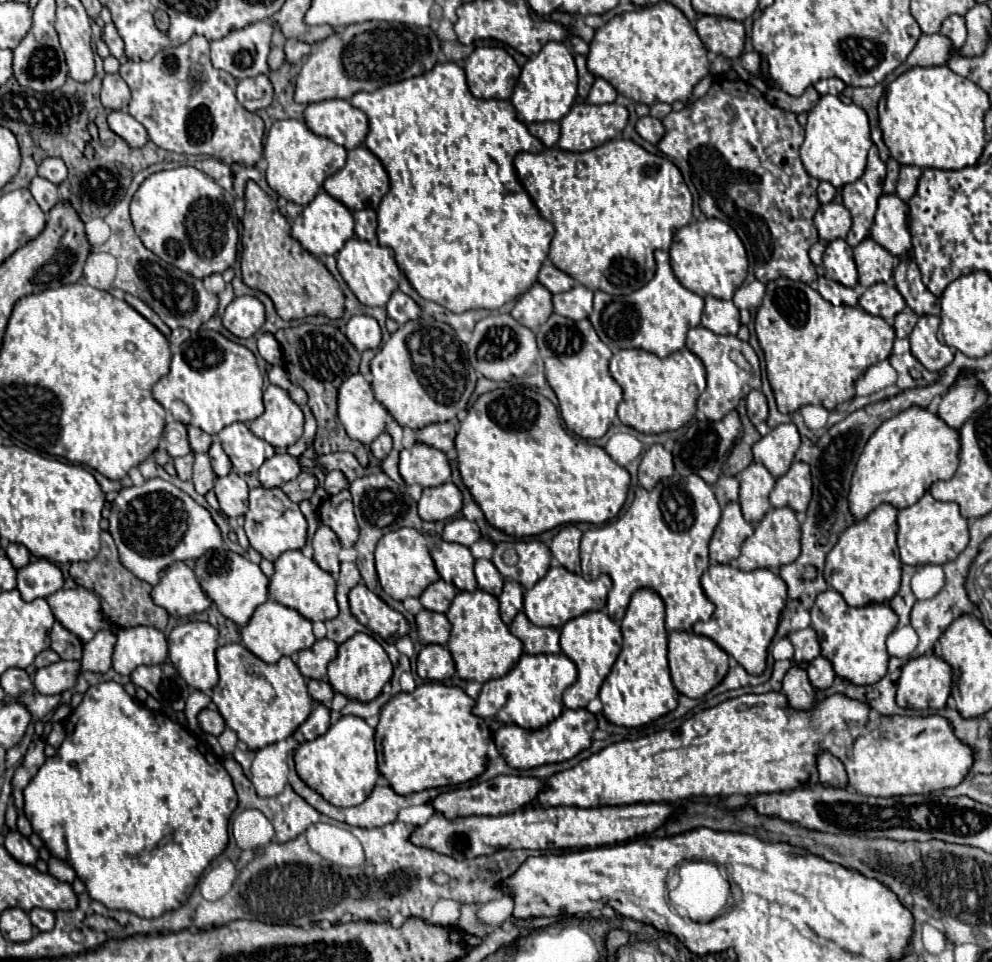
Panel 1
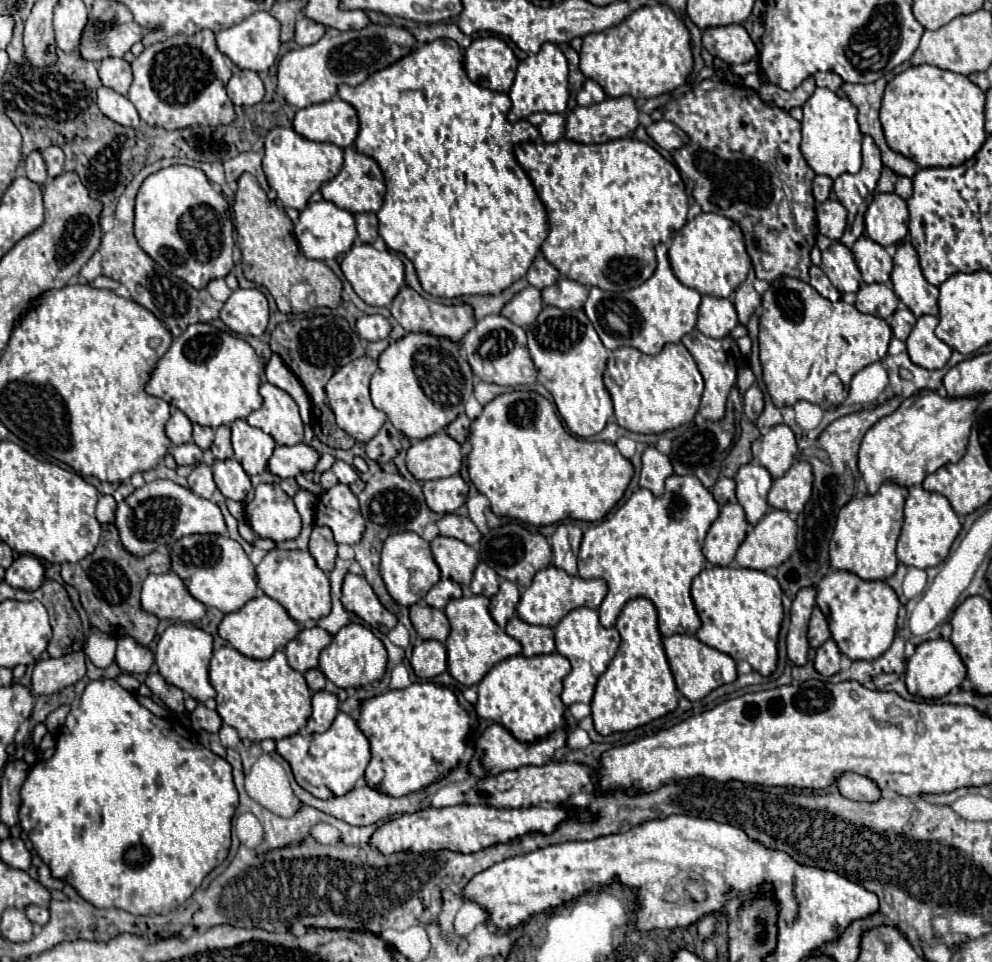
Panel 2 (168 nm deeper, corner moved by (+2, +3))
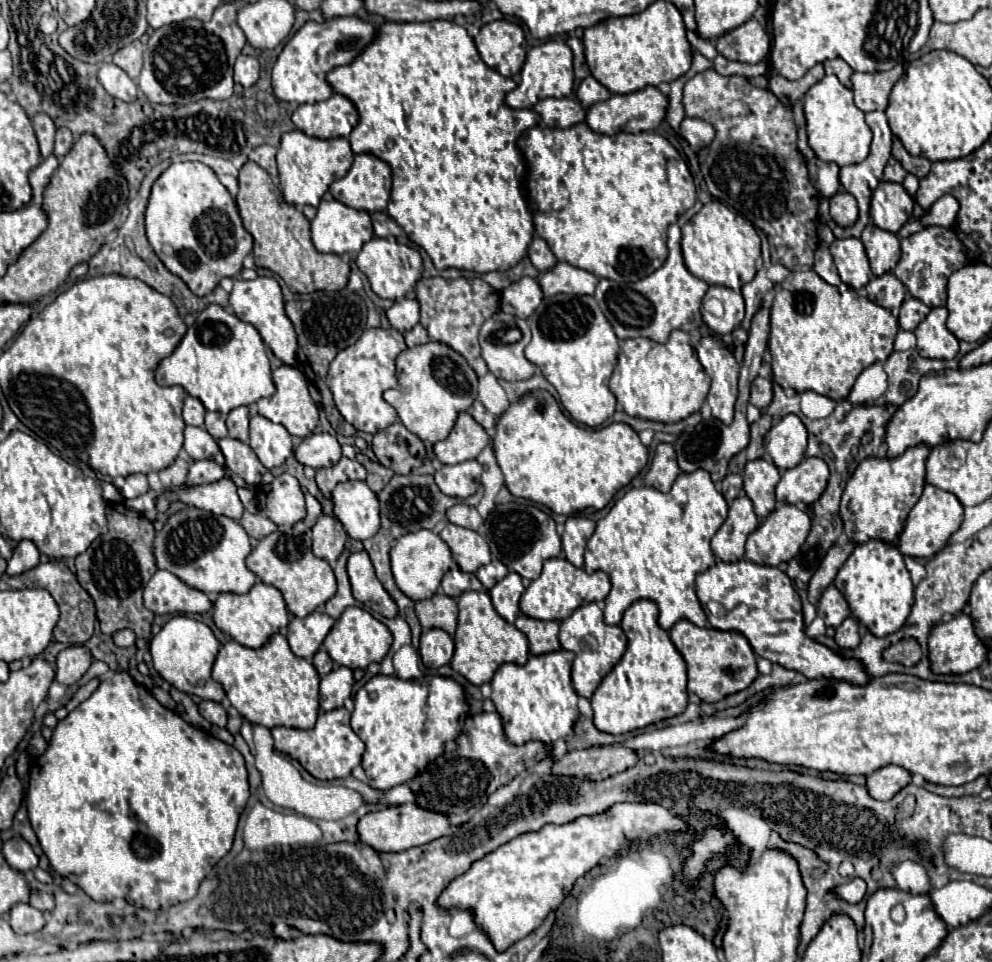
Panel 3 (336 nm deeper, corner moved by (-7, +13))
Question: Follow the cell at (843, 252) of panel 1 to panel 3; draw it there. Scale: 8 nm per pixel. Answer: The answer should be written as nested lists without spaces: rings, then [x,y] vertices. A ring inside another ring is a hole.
[[[859,238],[835,240],[829,246],[829,250],[831,250],[831,256],[833,256],[835,266],[839,270],[839,276],[845,284],[859,290],[871,280],[869,260],[867,260],[863,242]]]

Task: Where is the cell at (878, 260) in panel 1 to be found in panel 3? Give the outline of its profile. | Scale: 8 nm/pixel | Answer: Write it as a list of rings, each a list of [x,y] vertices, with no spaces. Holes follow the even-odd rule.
[[[865,226],[861,234],[861,242],[865,244],[865,252],[871,262],[871,270],[875,276],[891,272],[901,258],[899,238],[893,232],[881,230],[877,226]]]

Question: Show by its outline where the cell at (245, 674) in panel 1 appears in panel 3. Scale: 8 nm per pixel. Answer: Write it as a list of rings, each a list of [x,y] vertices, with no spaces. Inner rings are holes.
[[[273,634],[261,648],[245,648],[235,640],[221,646],[213,664],[213,680],[219,682],[231,706],[253,724],[265,728],[287,726],[311,730],[319,714],[319,674],[315,666],[297,658],[283,634]]]

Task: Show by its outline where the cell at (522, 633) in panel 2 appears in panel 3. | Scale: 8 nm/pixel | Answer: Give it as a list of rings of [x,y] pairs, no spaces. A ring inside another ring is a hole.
[[[519,614],[515,620],[515,626],[527,636],[529,650],[535,656],[555,652],[561,648],[559,638],[557,638],[557,634],[559,634],[557,622],[543,622],[543,620],[535,620],[525,614]]]

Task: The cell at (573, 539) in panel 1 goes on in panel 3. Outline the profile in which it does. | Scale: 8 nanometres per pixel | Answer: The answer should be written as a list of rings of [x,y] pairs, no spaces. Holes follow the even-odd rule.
[[[571,515],[565,522],[565,530],[561,536],[563,552],[565,558],[577,568],[583,568],[583,552],[593,530],[595,530],[595,522],[583,516]]]

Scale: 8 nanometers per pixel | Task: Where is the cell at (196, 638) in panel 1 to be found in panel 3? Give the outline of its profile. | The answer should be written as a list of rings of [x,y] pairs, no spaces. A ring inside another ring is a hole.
[[[173,616],[159,630],[159,634],[155,634],[149,642],[149,650],[153,656],[153,668],[163,676],[165,682],[169,682],[171,686],[175,686],[177,690],[189,696],[199,696],[203,700],[213,700],[213,702],[221,702],[225,696],[223,686],[211,678],[211,668],[219,652],[219,646],[221,644],[213,636],[209,626],[193,618],[187,618],[187,616]]]

